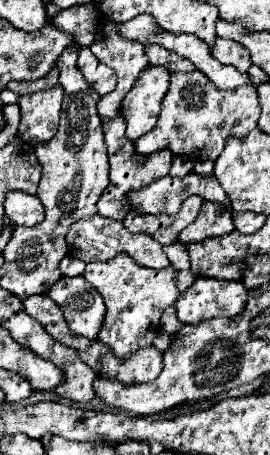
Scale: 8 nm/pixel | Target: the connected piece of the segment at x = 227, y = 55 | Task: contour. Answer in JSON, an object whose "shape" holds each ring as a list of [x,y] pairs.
{"shape":[[[217,38],[213,48],[211,48],[211,54],[213,58],[217,58],[221,64],[229,64],[229,66],[235,66],[239,72],[247,72],[249,66],[251,66],[251,58],[249,58],[249,52],[233,42],[233,40],[225,40],[225,38]]]}

